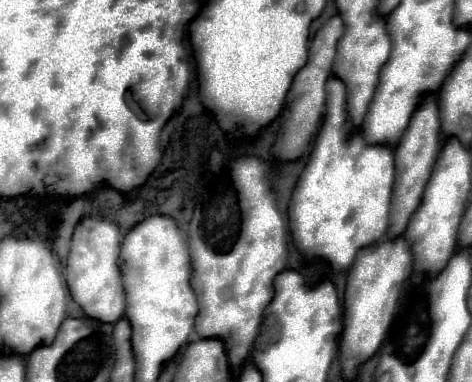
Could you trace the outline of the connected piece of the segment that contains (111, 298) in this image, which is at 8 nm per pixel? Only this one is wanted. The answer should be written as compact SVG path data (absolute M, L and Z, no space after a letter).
M84 217L72 235L72 247L66 261L66 281L72 293L72 299L84 309L88 317L94 317L104 323L114 323L124 315L126 299L120 277L120 243L122 231L120 225L106 217Z

